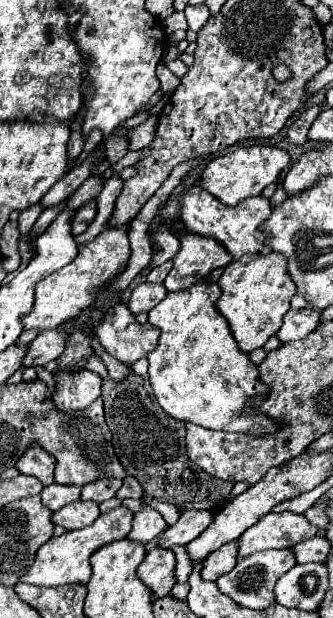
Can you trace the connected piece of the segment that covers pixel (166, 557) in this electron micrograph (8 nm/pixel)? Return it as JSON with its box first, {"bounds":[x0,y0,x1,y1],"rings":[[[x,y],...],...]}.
{"bounds":[138,548,176,598],"rings":[[[152,548],[146,554],[144,562],[138,566],[138,578],[146,582],[146,586],[154,592],[156,598],[164,598],[170,594],[172,586],[176,584],[174,564],[176,558],[170,550]]]}

